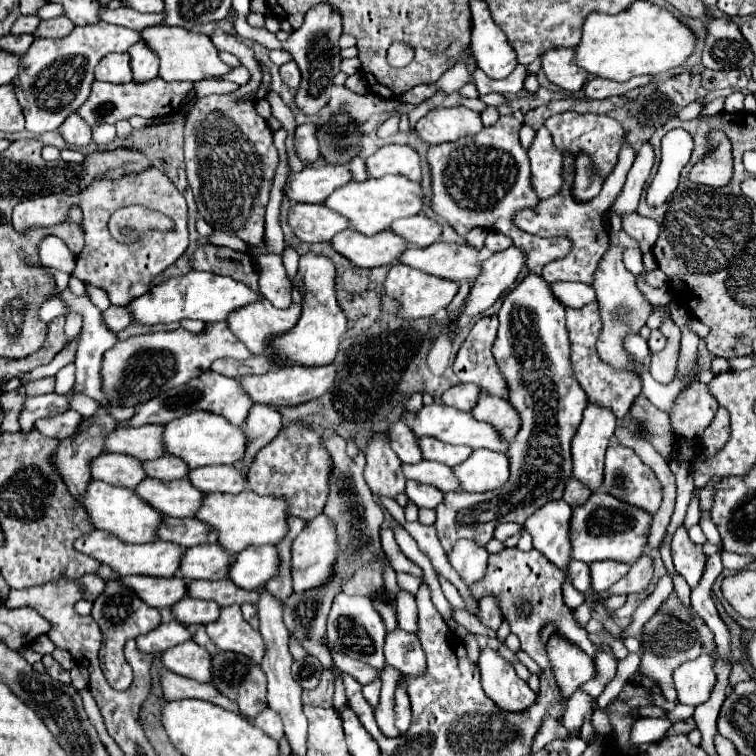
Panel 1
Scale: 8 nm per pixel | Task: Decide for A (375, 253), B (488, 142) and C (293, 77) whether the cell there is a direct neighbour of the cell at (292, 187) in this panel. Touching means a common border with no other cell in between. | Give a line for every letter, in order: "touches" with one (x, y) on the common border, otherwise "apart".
A: apart
B: apart
C: apart

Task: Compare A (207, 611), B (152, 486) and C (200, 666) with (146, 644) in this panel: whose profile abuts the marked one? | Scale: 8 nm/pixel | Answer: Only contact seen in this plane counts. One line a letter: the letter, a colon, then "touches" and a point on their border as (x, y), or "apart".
A: touches (180, 622)
B: apart
C: touches (177, 644)

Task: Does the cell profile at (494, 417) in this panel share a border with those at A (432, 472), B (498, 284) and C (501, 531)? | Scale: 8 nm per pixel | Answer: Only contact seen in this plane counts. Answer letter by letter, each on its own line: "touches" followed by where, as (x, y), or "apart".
A: apart
B: apart
C: apart

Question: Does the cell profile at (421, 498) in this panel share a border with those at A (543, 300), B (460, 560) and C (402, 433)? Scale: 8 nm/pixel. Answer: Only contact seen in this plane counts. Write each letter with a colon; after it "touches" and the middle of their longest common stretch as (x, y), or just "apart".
A: touches (440, 502)
B: apart
C: apart

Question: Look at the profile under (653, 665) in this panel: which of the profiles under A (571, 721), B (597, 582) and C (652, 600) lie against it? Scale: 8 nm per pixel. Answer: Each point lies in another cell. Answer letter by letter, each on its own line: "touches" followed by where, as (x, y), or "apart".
A: apart
B: apart
C: touches (647, 621)

